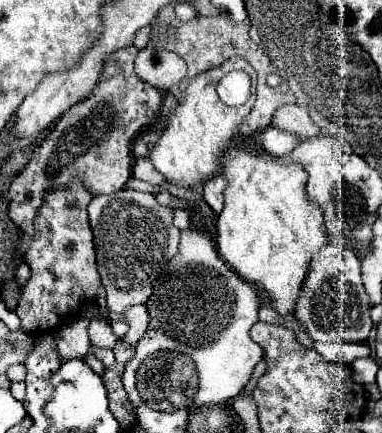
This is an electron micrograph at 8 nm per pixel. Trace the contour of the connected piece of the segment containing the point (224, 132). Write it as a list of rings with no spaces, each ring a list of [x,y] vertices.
[[[228,60],[218,68],[206,70],[194,78],[190,78],[184,100],[172,110],[172,114],[166,118],[166,124],[154,144],[154,150],[150,154],[152,164],[156,166],[158,172],[166,174],[170,184],[178,186],[192,186],[200,182],[202,178],[210,178],[220,170],[220,156],[222,152],[234,142],[238,134],[238,126],[244,122],[248,112],[252,110],[252,104],[244,104],[240,108],[224,104],[218,94],[216,86],[218,82],[236,66],[244,66],[246,62],[242,60]]]

